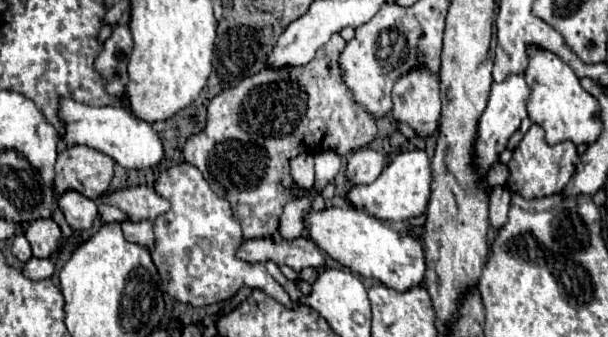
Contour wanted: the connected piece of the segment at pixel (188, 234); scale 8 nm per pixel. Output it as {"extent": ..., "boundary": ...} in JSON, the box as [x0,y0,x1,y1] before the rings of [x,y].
{"extent":[152,163,294,309],"boundary":[[[180,163],[160,175],[154,189],[166,197],[172,207],[168,213],[154,221],[156,247],[152,259],[162,275],[168,295],[194,307],[218,303],[236,295],[242,287],[258,287],[276,301],[294,309],[288,293],[260,263],[246,263],[234,257],[236,247],[242,243],[242,231],[230,211],[230,203],[220,199],[206,183],[202,173],[190,165]]]}

